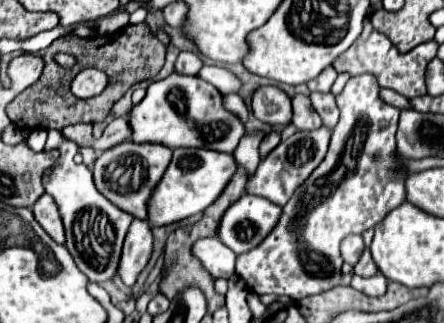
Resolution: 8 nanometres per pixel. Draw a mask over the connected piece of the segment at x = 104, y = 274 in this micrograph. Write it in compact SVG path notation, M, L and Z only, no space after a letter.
M48 130L44 151L54 148L60 150L60 158L44 174L44 192L54 198L60 210L66 232L66 248L72 254L76 266L88 276L88 280L96 284L112 280L120 264L124 236L134 218L128 212L122 212L120 208L112 206L112 202L96 190L92 172L84 164L74 164L72 158L79 152L79 147L74 142L62 138L58 130Z

